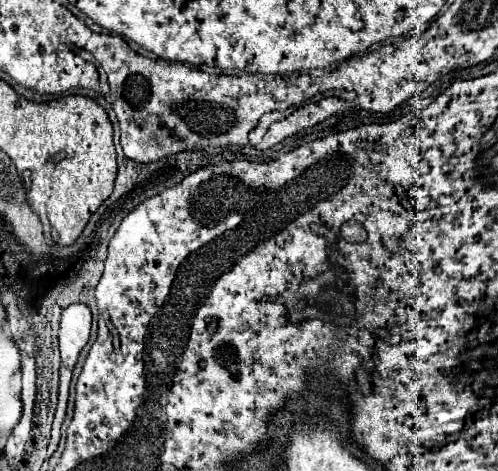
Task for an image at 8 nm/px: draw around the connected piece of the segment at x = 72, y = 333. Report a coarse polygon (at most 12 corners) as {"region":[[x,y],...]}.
{"region":[[74,303],[60,321],[62,367],[50,447],[60,441],[72,369],[88,343],[90,309]]}

